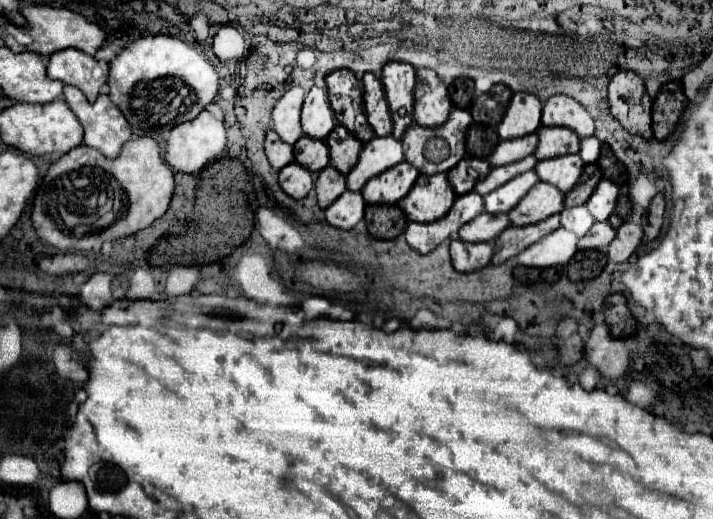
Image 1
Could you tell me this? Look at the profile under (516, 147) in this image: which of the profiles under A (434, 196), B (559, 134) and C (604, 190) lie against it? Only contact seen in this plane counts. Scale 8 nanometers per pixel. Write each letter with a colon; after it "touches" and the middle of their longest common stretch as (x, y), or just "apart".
A: apart
B: touches (537, 143)
C: apart

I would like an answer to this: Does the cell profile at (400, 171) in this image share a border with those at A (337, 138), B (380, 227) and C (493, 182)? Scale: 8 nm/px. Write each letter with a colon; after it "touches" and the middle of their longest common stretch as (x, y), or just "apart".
A: apart
B: touches (382, 204)
C: apart

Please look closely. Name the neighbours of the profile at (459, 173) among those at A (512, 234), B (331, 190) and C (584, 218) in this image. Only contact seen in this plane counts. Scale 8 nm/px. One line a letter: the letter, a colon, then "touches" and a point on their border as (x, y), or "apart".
A: apart
B: apart
C: apart

